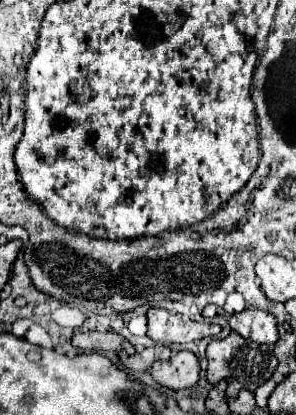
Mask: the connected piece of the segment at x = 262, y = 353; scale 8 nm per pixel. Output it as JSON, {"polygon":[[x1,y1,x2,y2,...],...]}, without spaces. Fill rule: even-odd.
{"polygon":[[234,331,226,339,214,339,206,347,206,357,208,357,208,375,206,375,206,379,212,385,216,385,220,379,226,379,226,383,228,383,226,397,236,397,242,389,254,393,276,371,278,359,274,357,272,349,274,349,272,345,248,343,246,339,240,339,240,335,236,335]]}

